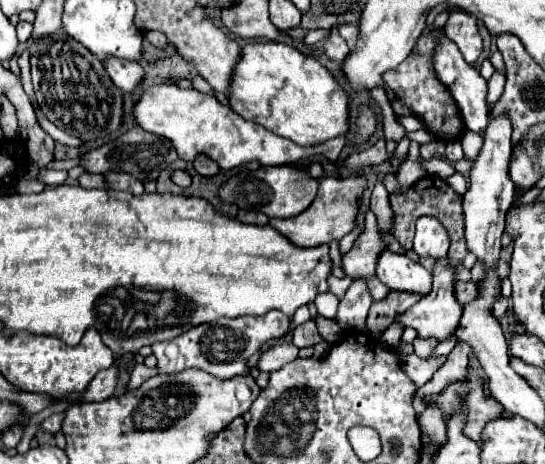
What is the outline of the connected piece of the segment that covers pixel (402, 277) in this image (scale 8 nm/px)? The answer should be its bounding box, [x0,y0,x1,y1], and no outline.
[377,250,431,294]

